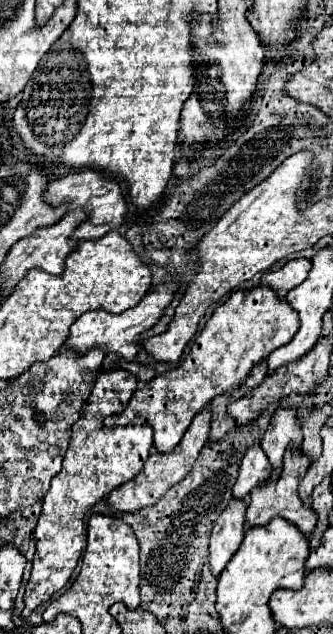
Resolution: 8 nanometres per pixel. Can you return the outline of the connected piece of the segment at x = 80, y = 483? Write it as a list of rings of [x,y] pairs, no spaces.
[[[126,370],[99,371],[84,415],[72,426],[70,446],[64,454],[62,470],[52,478],[52,486],[44,498],[42,514],[36,524],[36,554],[30,580],[24,594],[22,618],[28,618],[34,608],[46,602],[54,592],[62,590],[70,580],[82,550],[86,548],[86,512],[106,498],[114,488],[134,480],[152,448],[152,427],[144,425],[104,426],[104,418],[121,413],[136,390],[136,378]]]

